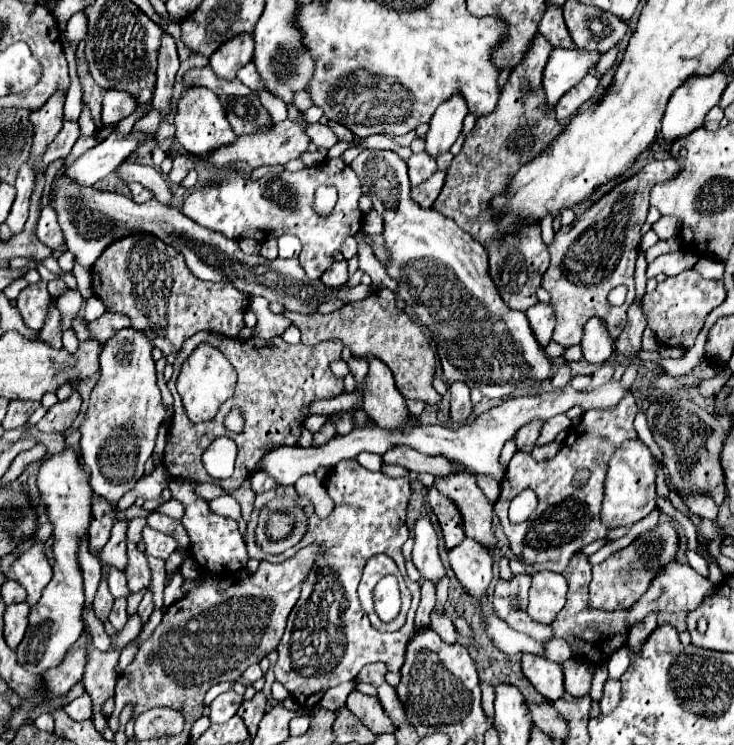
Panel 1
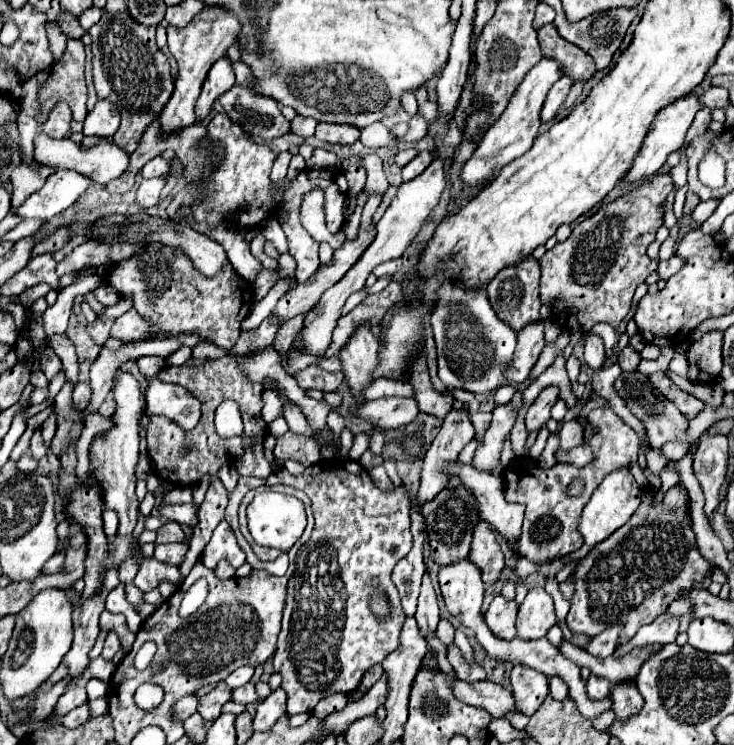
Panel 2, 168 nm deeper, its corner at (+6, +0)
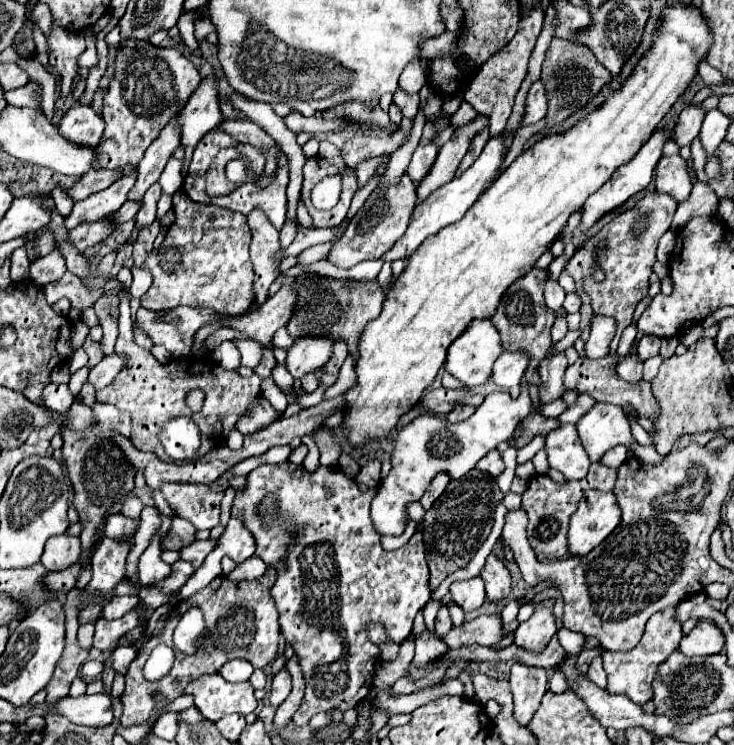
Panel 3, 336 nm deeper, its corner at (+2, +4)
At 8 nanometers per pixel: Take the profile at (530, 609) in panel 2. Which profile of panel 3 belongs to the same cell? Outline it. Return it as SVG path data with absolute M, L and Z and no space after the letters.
M538 607L534 611L534 615L526 621L520 623L516 633L514 633L514 643L520 649L528 649L532 653L540 653L546 649L548 641L552 639L552 635L558 631L554 615L548 607Z

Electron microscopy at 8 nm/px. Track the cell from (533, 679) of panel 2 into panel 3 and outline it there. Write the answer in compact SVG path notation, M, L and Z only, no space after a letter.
M522 663L512 665L510 673L510 689L514 695L514 719L518 725L526 727L536 713L544 693L548 687L546 669L528 667Z

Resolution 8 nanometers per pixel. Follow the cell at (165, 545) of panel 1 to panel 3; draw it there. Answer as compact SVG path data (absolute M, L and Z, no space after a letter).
M206 539L206 541L194 541L192 545L188 545L188 547L184 547L182 551L180 551L180 555L182 555L182 559L186 559L186 561L190 561L194 567L200 567L202 563L204 563L204 559L206 559L206 555L214 549L214 545L218 545L218 541L216 539Z

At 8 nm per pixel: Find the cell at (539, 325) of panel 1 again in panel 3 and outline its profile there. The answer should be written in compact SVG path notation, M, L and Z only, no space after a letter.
M502 353L502 357L498 357L498 361L494 363L492 369L492 381L510 391L512 395L518 395L520 391L520 379L528 367L530 357L528 355L518 355L518 353Z

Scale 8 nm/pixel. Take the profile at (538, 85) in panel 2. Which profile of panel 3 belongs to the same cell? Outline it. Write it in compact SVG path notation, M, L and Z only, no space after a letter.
M502 135L500 137L494 137L488 141L488 145L484 147L484 151L480 153L480 157L472 163L472 167L468 171L464 171L460 177L448 181L446 185L438 187L428 199L424 199L412 213L412 219L410 219L410 225L408 225L408 231L402 239L396 241L396 245L386 251L380 259L382 261L398 261L398 259L408 259L430 235L436 235L442 227L458 221L474 203L476 199L480 197L484 185L496 175L496 169L502 165L502 159L504 159L504 151L502 151Z

